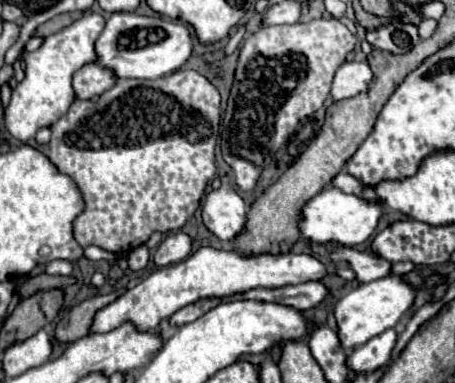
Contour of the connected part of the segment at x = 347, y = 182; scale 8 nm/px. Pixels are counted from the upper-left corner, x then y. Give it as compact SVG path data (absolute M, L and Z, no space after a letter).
M339 172L337 176L335 176L335 180L331 182L335 188L339 188L339 190L343 190L343 192L347 192L347 194L361 194L363 190L365 190L365 186L355 178L355 176L351 176L349 172Z

